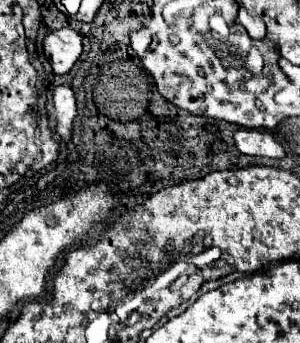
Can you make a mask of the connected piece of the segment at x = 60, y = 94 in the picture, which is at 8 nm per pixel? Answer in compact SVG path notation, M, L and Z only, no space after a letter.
M56 86L52 90L54 98L54 118L56 118L56 134L62 142L70 142L72 122L76 118L76 98L70 86Z

